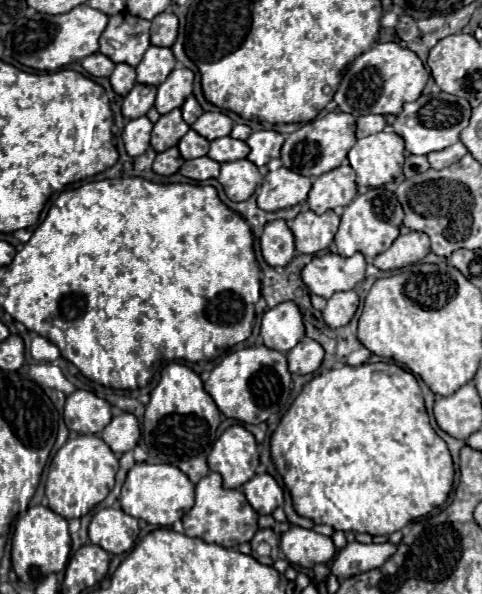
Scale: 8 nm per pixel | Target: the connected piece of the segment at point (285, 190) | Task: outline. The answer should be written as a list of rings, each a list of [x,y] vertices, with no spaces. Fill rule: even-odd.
[[[280,167],[268,171],[262,187],[258,189],[258,207],[264,211],[278,211],[298,203],[304,203],[312,187],[312,179]]]

